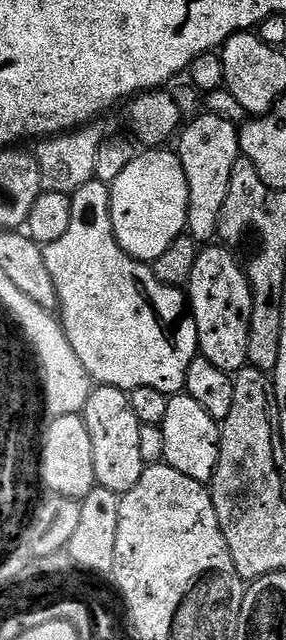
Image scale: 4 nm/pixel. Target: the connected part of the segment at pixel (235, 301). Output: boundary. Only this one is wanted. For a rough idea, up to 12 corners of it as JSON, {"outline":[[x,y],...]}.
{"outline":[[226,247],[200,252],[185,293],[199,353],[247,365],[253,295]]}

